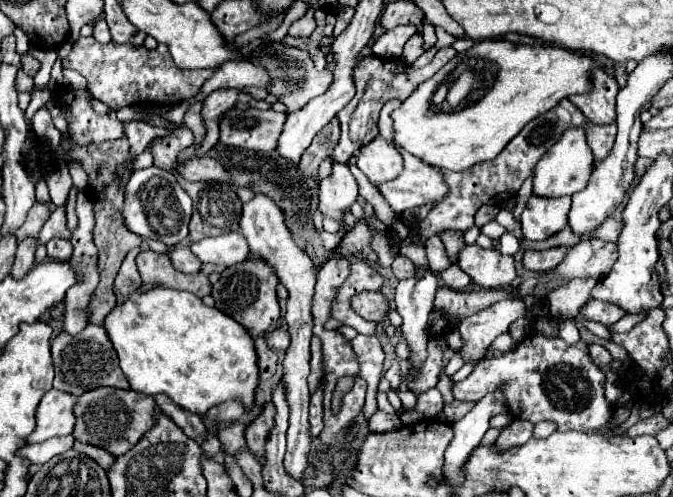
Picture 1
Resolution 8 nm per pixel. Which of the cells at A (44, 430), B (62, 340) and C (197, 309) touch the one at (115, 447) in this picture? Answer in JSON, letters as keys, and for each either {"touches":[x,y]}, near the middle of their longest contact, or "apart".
{"A":{"touches":[74,415]},"B":{"touches":[103,386]},"C":{"touches":[140,392]}}

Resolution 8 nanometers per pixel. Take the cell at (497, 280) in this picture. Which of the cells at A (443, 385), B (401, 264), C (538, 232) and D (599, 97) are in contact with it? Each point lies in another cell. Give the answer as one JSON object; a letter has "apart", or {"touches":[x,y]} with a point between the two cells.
{"A":"apart","B":"apart","C":"apart","D":"apart"}

